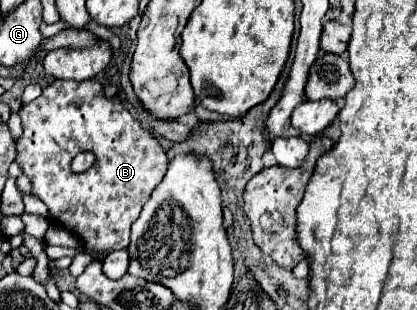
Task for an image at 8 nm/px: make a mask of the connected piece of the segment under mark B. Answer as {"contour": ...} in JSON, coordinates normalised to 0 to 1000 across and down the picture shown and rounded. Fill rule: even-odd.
{"contour":[[[225,255],[197,268],[129,261],[91,319],[53,339],[48,377],[58,429],[43,448],[38,526],[48,532],[53,558],[72,571],[77,623],[120,674],[120,706],[182,752],[216,823],[230,810],[264,816],[278,803],[302,803],[312,784],[312,726],[336,694],[345,655],[360,642],[369,603],[388,584],[403,545],[403,506],[384,461],[355,423],[345,423],[331,390],[321,390],[283,313],[259,319],[245,274]],[[197,487],[221,487],[230,519],[211,552],[177,558],[168,545],[168,519]]]}

